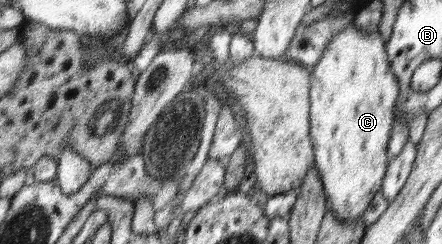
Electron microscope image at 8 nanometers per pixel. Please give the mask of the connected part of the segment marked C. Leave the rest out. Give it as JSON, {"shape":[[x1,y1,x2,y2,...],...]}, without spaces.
{"shape":[[351,21,326,46,321,60,310,68,309,134,313,163,319,171,323,192,331,211,344,223,359,219,381,190,387,173,387,147,393,127,393,111,399,94,397,79,390,69,386,43,378,32,362,32]]}

